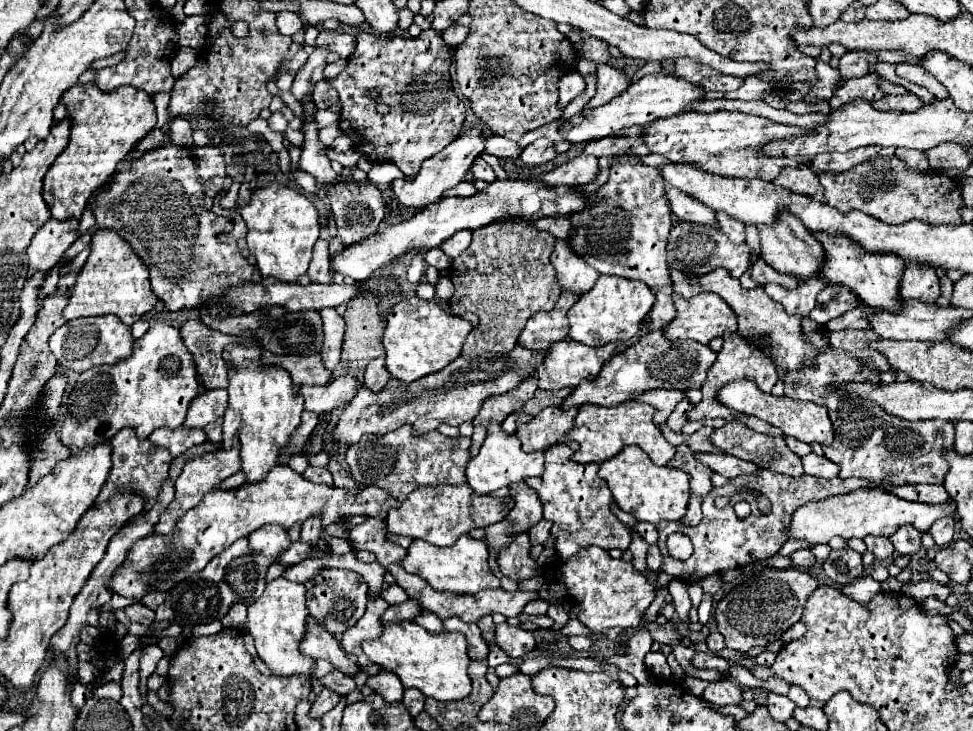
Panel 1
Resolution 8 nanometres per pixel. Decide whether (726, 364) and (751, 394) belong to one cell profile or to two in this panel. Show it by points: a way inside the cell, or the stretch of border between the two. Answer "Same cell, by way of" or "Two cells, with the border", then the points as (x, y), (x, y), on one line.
Two cells, with the border (736, 414), (733, 410), (723, 406), (723, 404), (716, 400), (716, 394), (728, 382), (750, 377), (756, 381), (758, 388), (762, 392), (770, 393)

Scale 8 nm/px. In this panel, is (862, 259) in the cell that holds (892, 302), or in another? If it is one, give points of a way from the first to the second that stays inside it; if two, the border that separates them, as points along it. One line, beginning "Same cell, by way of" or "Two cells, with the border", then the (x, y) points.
Same cell, by way of (889, 302), (870, 267)

